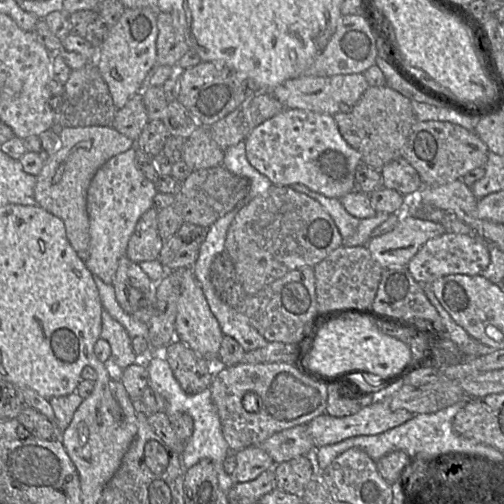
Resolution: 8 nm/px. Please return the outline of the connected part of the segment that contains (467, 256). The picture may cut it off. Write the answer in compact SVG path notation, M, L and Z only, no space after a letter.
M444 233L428 240L407 264L413 278L422 285L430 285L438 278L453 275L479 275L490 263L489 243L479 236Z

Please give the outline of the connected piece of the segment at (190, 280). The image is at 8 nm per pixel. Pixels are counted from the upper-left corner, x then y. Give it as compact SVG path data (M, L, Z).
M183 268L172 271L180 271L180 296L177 302L177 315L175 320L175 339L183 342L190 349L196 352L201 357L208 360L214 365L218 360L218 352L221 346L224 334L220 328L220 325L210 310L210 307L206 301L202 288L194 276L192 268Z

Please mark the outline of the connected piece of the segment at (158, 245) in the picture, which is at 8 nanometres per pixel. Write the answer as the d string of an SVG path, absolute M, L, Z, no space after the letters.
M151 207L136 224L129 239L126 256L132 263L158 259L164 241L158 232L158 210Z

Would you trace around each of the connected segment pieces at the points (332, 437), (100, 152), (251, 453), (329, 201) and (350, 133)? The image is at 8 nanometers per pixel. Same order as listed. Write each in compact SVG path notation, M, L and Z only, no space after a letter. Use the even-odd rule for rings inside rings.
M375 402L345 417L324 413L311 420L307 426L314 448L319 448L351 437L381 434L407 422L413 416L405 409L392 411L382 402Z
M112 126L62 128L58 147L44 157L44 165L37 176L34 190L35 200L37 205L64 222L68 241L84 262L89 257L90 225L86 200L91 180L109 159L135 145L136 141L119 133Z
M249 446L235 453L236 469L230 475L235 483L244 483L257 478L268 469L273 469L272 458L258 446Z
M293 184L290 187L296 192L303 193L320 203L334 220L343 239L351 237L356 232L361 219L349 214L341 204L340 199L326 197L310 190L303 184Z
M387 85L368 87L352 109L333 117L344 140L360 153L361 162L377 170L402 157L402 150L417 121L411 100Z

